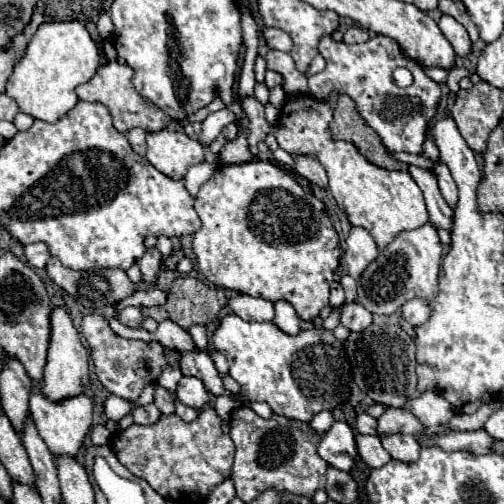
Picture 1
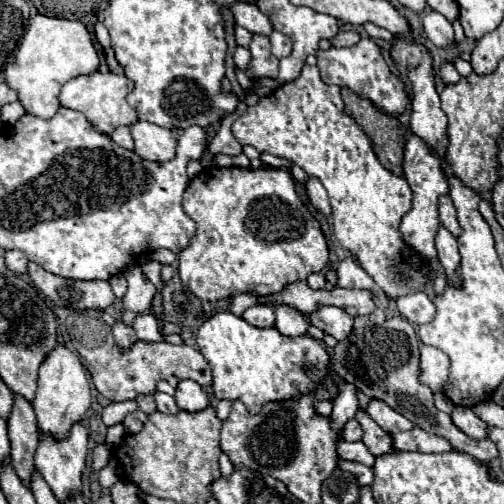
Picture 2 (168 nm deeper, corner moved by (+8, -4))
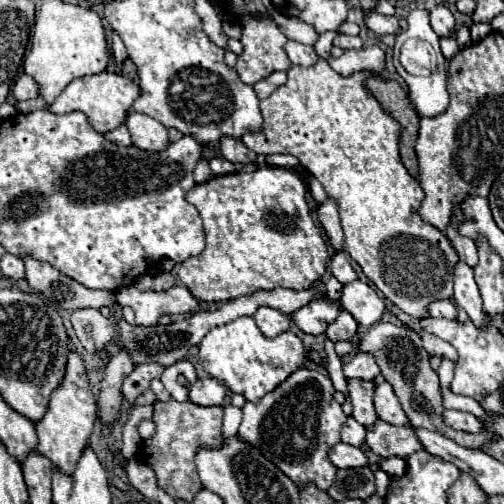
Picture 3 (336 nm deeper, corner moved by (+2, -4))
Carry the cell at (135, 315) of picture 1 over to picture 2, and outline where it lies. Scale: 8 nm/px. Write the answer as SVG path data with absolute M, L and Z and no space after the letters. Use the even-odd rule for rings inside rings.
M116 322L112 326L112 332L114 332L114 340L120 348L128 348L136 342L136 332L130 324L124 324L124 322Z

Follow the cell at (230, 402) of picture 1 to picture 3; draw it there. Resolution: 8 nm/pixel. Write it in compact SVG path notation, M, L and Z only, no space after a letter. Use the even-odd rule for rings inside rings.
M250 316L236 318L230 324L212 328L198 344L202 368L224 382L232 392L242 394L250 402L258 402L264 394L282 384L304 362L304 346L292 332L282 332L276 338L266 338Z

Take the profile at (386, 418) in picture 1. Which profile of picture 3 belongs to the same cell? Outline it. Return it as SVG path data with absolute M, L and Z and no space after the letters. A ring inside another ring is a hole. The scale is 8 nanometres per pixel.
M382 382L376 386L376 392L374 392L374 408L376 408L376 414L380 420L388 422L388 424L394 424L394 426L406 426L408 424L408 418L394 394L394 390L390 388L388 382Z

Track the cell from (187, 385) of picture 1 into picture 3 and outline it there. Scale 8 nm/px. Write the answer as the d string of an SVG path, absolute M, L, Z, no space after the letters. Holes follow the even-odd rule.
M198 378L190 384L190 400L200 406L222 406L226 400L226 386L216 378Z

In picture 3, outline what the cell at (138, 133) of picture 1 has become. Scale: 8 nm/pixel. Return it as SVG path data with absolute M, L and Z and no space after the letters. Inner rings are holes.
M124 124L118 126L118 128L114 128L114 130L110 130L110 132L106 132L104 136L106 136L106 140L110 140L110 142L114 142L118 146L130 146L132 144L130 132L128 132L128 128Z

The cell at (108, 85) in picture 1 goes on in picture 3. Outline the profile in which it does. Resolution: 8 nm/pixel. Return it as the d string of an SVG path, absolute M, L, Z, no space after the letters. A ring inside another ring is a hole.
M102 72L102 74L96 74L96 76L82 76L82 78L72 80L66 86L66 90L50 106L38 96L34 100L16 102L16 108L18 108L18 112L50 110L54 114L66 114L66 112L72 112L72 110L80 110L88 116L88 122L96 132L106 134L108 130L114 130L116 126L124 124L126 114L128 114L132 102L138 98L138 94L140 94L140 90L130 78L124 78L124 76L114 74L114 72Z

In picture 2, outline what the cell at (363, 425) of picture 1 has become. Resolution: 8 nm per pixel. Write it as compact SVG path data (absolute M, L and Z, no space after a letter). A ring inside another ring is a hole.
M350 420L346 426L344 426L344 434L342 438L346 438L348 442L354 442L354 440L360 440L364 436L360 424L356 424L356 420Z

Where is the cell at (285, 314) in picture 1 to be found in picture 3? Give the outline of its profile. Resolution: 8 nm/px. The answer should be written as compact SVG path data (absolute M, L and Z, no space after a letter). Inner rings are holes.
M328 298L312 300L310 304L302 306L298 312L294 312L296 326L306 334L324 334L326 328L338 318L340 304L332 302Z

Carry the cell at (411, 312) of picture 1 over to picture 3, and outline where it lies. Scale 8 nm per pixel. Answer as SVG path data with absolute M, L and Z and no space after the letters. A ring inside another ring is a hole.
M436 300L428 306L428 312L432 318L446 318L446 320L456 320L458 308L450 300Z

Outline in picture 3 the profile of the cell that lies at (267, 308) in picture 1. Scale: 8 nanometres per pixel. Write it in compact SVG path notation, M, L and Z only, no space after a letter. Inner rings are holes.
M270 306L258 308L258 312L252 318L256 320L258 328L262 330L262 334L266 338L274 338L274 336L278 336L290 328L288 316L276 308L270 308Z

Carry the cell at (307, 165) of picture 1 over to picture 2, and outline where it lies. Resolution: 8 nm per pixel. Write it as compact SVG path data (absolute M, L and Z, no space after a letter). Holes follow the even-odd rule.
M314 176L308 178L306 182L306 190L310 196L310 202L322 212L322 214L330 214L330 204L328 204L328 196L326 196L326 188L320 184L320 180L316 180Z

